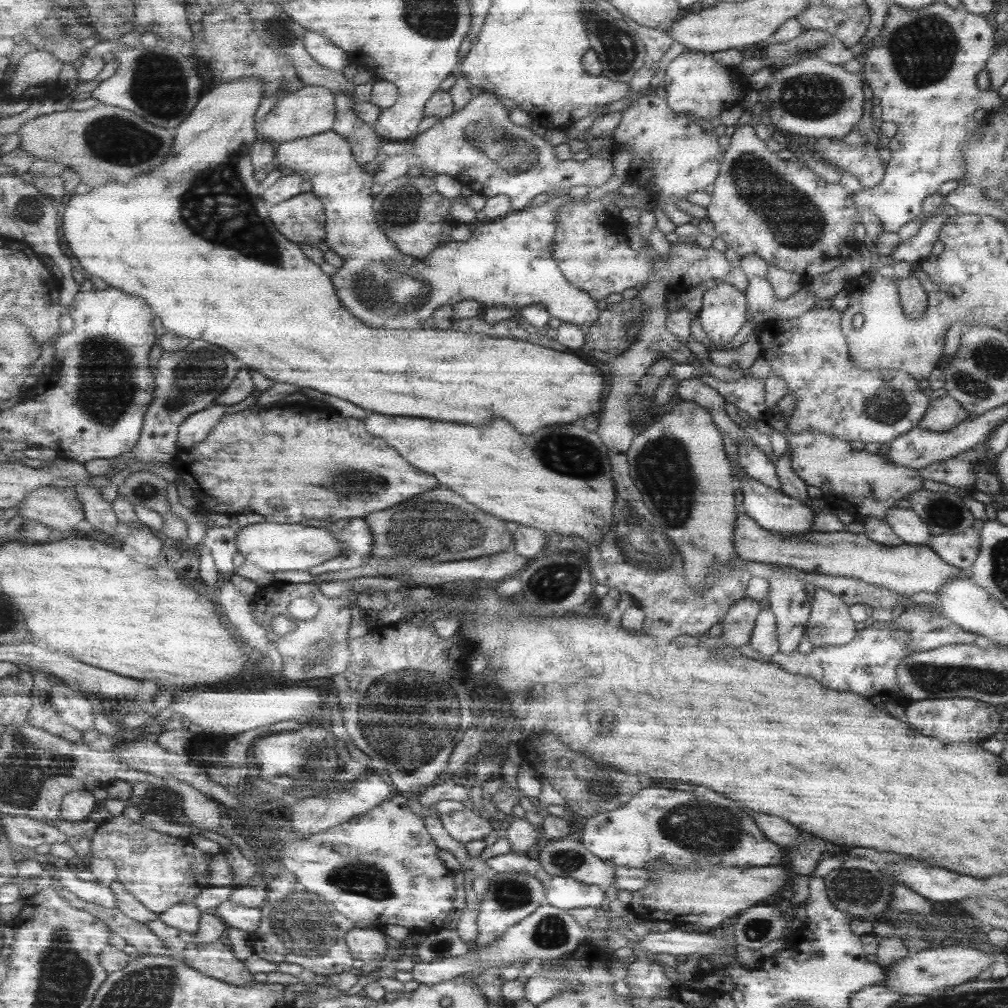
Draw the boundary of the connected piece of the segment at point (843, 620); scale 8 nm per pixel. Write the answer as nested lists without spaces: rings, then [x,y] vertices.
[[[813,588],[812,612],[805,624],[804,637],[813,647],[841,646],[849,642],[856,633],[854,622],[848,615],[848,606],[837,596],[825,592],[822,588]]]

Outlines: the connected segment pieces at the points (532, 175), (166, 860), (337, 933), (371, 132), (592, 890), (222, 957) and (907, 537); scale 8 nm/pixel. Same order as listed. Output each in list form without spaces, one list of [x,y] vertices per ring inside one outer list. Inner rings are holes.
[[[484,91],[480,95],[475,95],[463,110],[456,110],[451,116],[440,119],[438,123],[427,129],[420,135],[416,135],[412,139],[414,147],[412,151],[387,157],[380,168],[380,171],[374,176],[374,182],[386,185],[388,182],[395,180],[401,176],[405,176],[413,166],[418,166],[425,173],[432,170],[436,174],[446,174],[454,176],[473,189],[474,192],[488,198],[503,195],[508,196],[512,200],[512,210],[523,210],[528,208],[533,198],[544,194],[551,188],[563,190],[563,194],[567,195],[569,188],[573,186],[587,186],[591,189],[599,188],[612,180],[613,162],[603,158],[585,157],[582,161],[574,159],[559,160],[555,156],[555,148],[543,140],[542,136],[534,134],[529,130],[529,126],[519,126],[511,122],[509,118],[510,109],[497,98],[497,95]],[[489,162],[497,162],[497,170],[499,172],[489,172]],[[489,174],[499,174],[501,180],[489,180]]]
[[[122,814],[98,825],[92,835],[91,855],[95,858],[112,860],[118,868],[117,878],[125,886],[127,893],[137,898],[148,910],[160,915],[168,912],[177,904],[193,904],[202,890],[211,888],[208,870],[209,863],[213,858],[212,854],[203,852],[199,846],[195,846],[188,838],[173,837],[157,832],[157,830],[150,830]]]
[[[285,866],[280,867],[280,870],[281,872],[274,877],[275,880],[270,883],[271,886],[267,888],[267,900],[260,908],[263,910],[261,925],[253,933],[248,934],[254,952],[261,959],[271,963],[286,962],[300,965],[303,969],[319,976],[330,977],[331,974],[352,971],[356,958],[353,957],[346,936],[349,930],[358,927],[355,924],[358,921],[337,913],[332,903],[311,892],[307,892],[309,900],[297,898],[295,890],[307,889],[303,888],[304,885],[300,881],[297,882],[297,877]],[[305,902],[309,902],[309,904],[305,904]],[[307,924],[311,924],[311,928],[307,928]]]
[[[336,93],[336,122],[332,130],[348,139],[361,164],[373,162],[386,142],[372,125],[357,114],[355,102],[345,93]]]
[[[568,876],[553,877],[547,885],[546,903],[563,912],[573,912],[577,908],[601,909],[605,898],[601,886],[588,885]]]
[[[220,941],[199,950],[198,945],[189,945],[188,949],[184,952],[185,963],[198,972],[204,973],[209,977],[216,977],[217,980],[228,981],[232,985],[246,985],[253,982],[253,974],[245,968],[243,961],[239,960],[235,954],[233,954],[233,949],[231,950],[231,945],[223,946],[224,941],[222,941],[221,946],[219,946]]]
[[[893,507],[884,516],[889,528],[904,542],[912,546],[925,546],[930,537],[927,525],[911,510]]]

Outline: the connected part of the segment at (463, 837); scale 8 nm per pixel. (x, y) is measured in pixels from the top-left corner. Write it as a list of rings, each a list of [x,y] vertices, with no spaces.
[[[443,800],[437,804],[437,810],[449,834],[464,844],[483,840],[495,829],[491,819],[475,814],[459,801]]]

